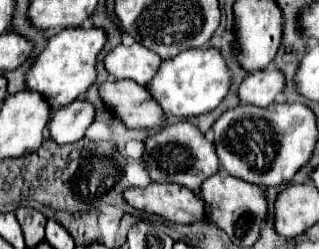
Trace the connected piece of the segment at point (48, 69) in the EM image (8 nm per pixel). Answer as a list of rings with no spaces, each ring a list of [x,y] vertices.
[[[61,29],[55,33],[47,47],[39,53],[39,57],[31,63],[31,67],[25,73],[25,87],[29,91],[41,93],[51,109],[61,109],[63,105],[75,101],[79,95],[83,95],[95,81],[95,63],[97,55],[105,45],[105,33],[103,29]]]

